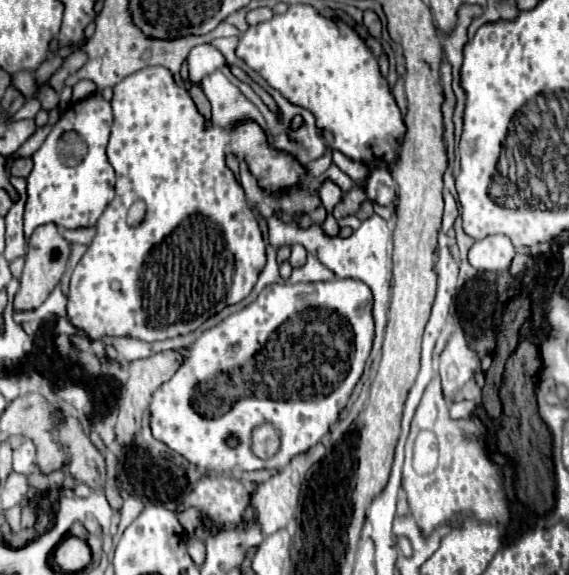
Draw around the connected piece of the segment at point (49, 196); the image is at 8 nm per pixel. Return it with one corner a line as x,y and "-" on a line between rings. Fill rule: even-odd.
90,95
82,101
72,103
56,121
52,131
48,133
42,147
32,155
34,169
28,175
28,201
24,211
24,235
30,237
38,225
56,223
58,227
76,229
76,227
92,227
98,217
114,199
114,169
106,157
106,145
112,127
112,107
102,95
-
68,131
74,131
72,137
86,141
86,155
82,161
64,165
60,159
60,137

